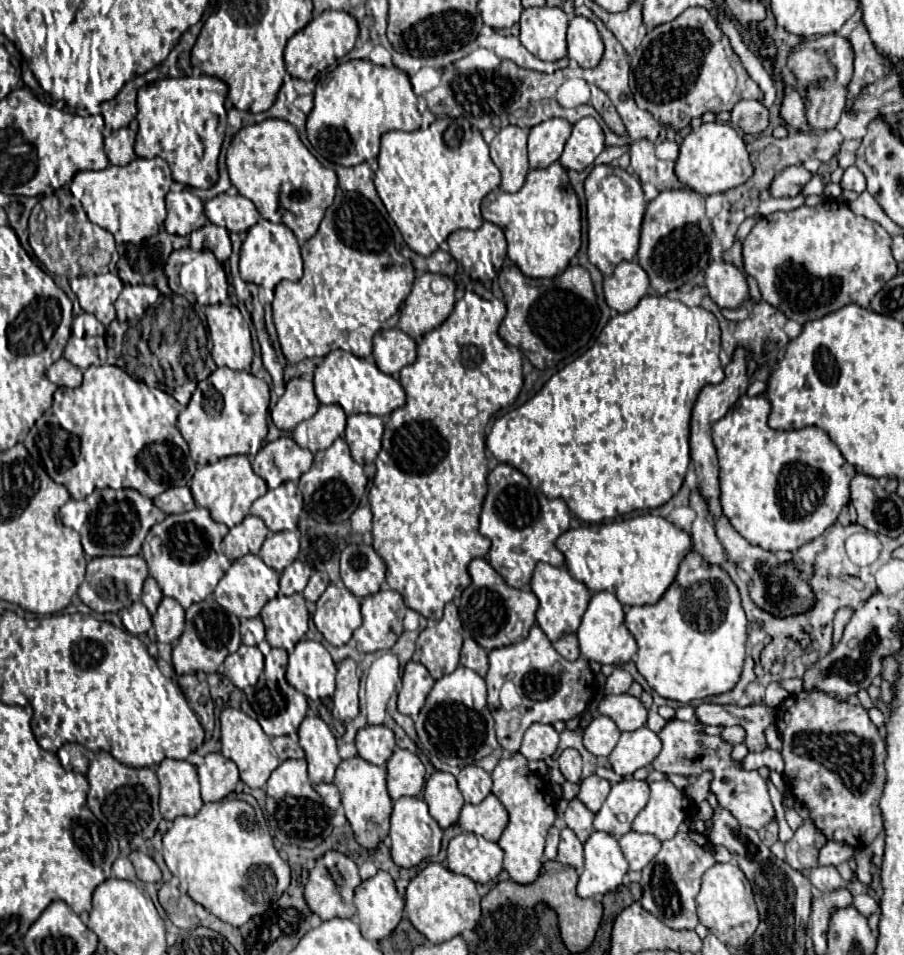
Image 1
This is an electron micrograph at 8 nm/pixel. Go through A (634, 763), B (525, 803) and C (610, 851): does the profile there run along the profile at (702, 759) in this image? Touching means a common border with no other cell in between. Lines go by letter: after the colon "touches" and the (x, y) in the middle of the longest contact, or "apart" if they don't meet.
A: touches (660, 749)
B: apart
C: apart

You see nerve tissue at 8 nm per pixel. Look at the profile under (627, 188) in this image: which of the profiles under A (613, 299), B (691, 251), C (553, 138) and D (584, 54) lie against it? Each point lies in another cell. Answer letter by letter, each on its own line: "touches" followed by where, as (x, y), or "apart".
A: touches (618, 263)
B: touches (640, 230)
C: apart
D: apart

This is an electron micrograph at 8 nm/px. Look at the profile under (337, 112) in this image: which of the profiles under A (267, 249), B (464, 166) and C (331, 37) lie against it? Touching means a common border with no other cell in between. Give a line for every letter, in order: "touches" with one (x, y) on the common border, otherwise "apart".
A: apart
B: touches (392, 130)
C: touches (329, 70)

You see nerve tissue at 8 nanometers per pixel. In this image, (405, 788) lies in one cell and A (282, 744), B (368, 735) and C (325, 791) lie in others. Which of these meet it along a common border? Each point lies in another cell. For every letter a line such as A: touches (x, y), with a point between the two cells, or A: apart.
A: apart
B: touches (390, 757)
C: apart

